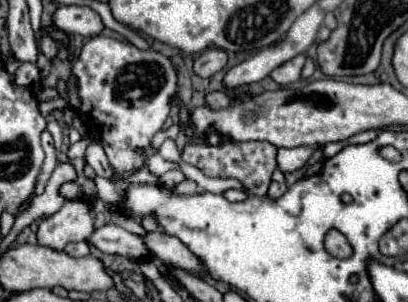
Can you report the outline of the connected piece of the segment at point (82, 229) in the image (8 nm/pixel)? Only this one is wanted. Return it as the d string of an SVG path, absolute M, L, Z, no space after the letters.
M85 179L81 183L81 197L69 199L65 205L51 217L45 217L39 223L37 241L51 249L61 251L71 241L89 239L95 223L95 203L97 189L93 179Z

